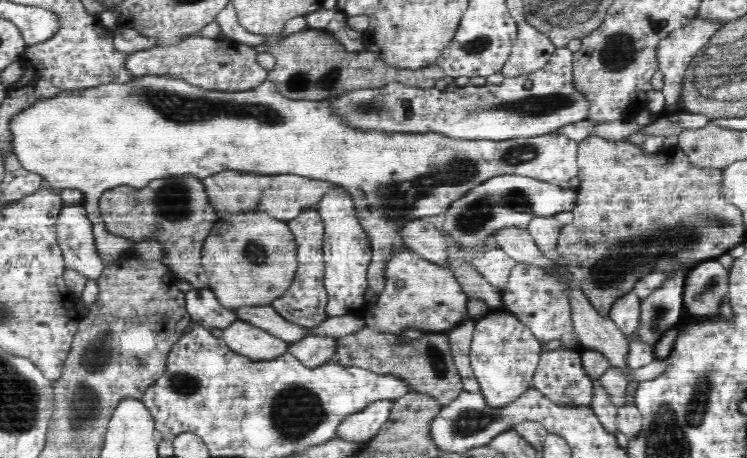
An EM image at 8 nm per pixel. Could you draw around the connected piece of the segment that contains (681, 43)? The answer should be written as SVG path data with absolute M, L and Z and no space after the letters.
M695 18L686 25L686 28L678 28L678 30L668 38L664 38L660 44L658 44L658 52L656 56L658 59L659 70L664 73L664 87L662 93L665 97L665 106L662 114L666 114L665 110L679 111L680 108L680 94L682 90L682 84L686 76L686 70L692 65L694 56L700 55L701 51L705 49L705 45L709 42L709 39L718 31L723 28L725 24L717 22L716 20L699 20Z

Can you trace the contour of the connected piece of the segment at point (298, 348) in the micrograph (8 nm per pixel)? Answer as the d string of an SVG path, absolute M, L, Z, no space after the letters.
M312 335L291 343L287 352L295 356L304 366L316 368L334 359L337 352L337 338Z

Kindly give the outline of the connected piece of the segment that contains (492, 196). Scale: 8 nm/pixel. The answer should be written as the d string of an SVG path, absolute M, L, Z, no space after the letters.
M515 174L498 175L462 195L446 209L443 232L457 252L473 254L482 250L482 242L488 236L496 236L505 229L526 229L536 217L554 217L559 212L573 211L577 196L576 189L571 187Z

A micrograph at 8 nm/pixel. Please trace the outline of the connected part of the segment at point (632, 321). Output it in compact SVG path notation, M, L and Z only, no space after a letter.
M630 292L618 298L610 309L608 318L628 337L641 329L641 298Z

